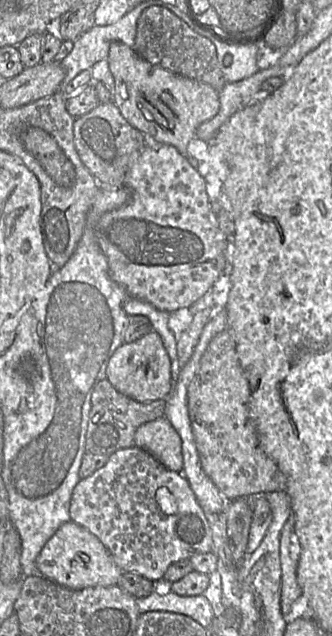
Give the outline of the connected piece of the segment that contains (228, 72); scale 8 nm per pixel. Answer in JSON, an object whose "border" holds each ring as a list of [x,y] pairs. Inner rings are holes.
{"border":[[[214,41],[218,62],[228,83],[251,77],[259,71],[257,65],[257,44],[229,45]]]}

